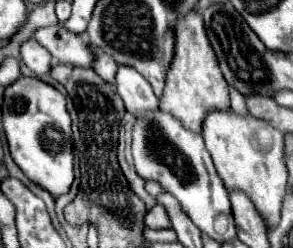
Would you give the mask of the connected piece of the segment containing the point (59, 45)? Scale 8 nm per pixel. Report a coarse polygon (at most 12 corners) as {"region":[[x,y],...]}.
{"region":[[62,24],[34,38],[56,62],[92,68],[96,54],[82,34]]}

